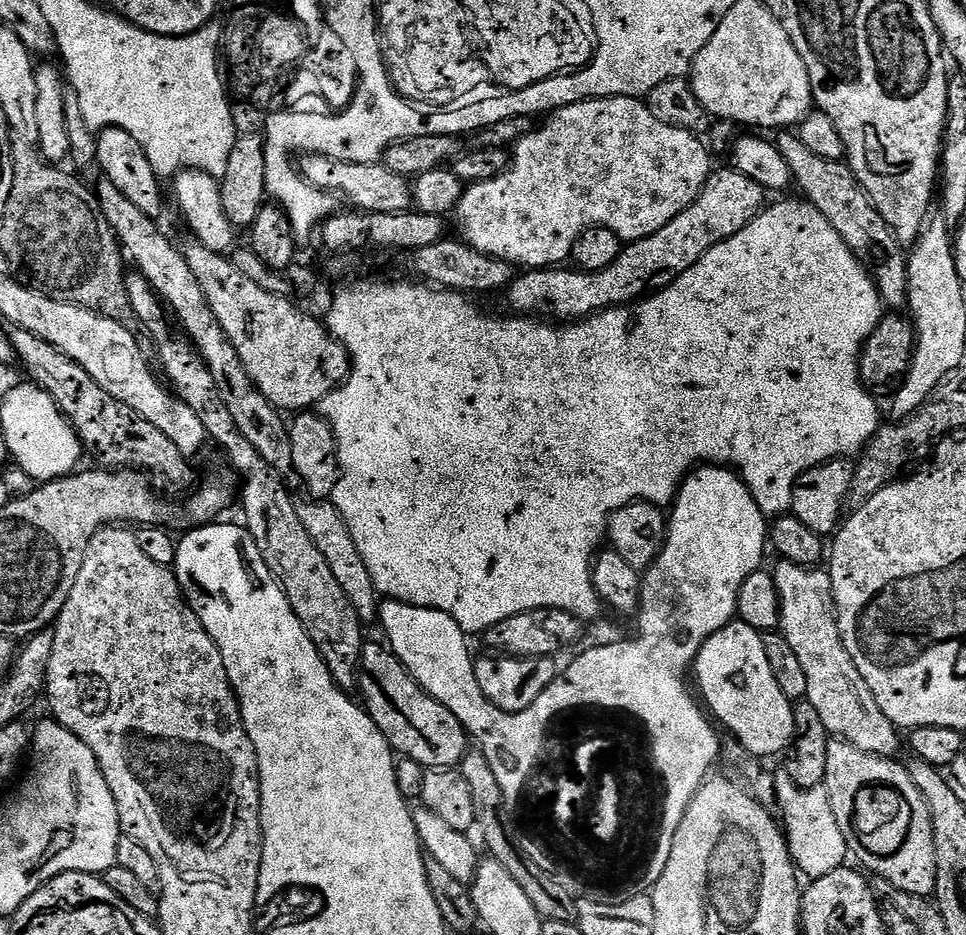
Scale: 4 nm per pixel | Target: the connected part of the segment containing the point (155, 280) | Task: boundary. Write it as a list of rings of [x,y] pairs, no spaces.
[[[101,179],[101,184],[95,185],[94,191],[99,199],[102,214],[106,214],[106,222],[110,222],[127,259],[136,263],[133,264],[135,269],[147,278],[178,324],[180,319],[179,327],[183,335],[192,341],[192,345],[206,362],[242,438],[246,438],[246,442],[250,442],[250,446],[254,446],[254,450],[258,450],[258,454],[262,454],[262,458],[266,458],[266,462],[270,462],[274,470],[281,474],[291,473],[292,443],[288,437],[289,425],[277,408],[257,390],[250,374],[246,374],[246,366],[242,366],[238,350],[234,350],[218,318],[214,318],[214,310],[210,310],[210,302],[206,302],[206,294],[198,278],[194,278],[190,262],[186,262],[186,258],[180,253],[177,241],[172,241],[156,225],[159,223],[153,217],[142,214],[142,210],[138,210],[138,206],[134,206],[134,202],[130,202],[130,198],[126,198],[126,194],[122,194],[122,190],[118,190],[118,186],[111,184],[108,179]]]

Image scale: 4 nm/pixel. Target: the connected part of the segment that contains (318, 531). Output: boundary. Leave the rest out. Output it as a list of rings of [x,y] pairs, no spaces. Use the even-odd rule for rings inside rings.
[[[312,500],[307,503],[300,502],[296,506],[298,518],[302,518],[302,526],[306,526],[306,534],[310,534],[322,558],[326,558],[326,566],[330,566],[338,586],[342,586],[342,594],[350,598],[350,606],[354,606],[361,622],[375,621],[378,616],[378,593],[370,578],[370,570],[366,570],[366,562],[362,562],[362,554],[358,554],[358,546],[354,546],[354,538],[342,514],[331,502]]]

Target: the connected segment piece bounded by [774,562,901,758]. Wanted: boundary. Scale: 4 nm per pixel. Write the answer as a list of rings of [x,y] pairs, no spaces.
[[[787,562],[777,563],[777,568],[774,568],[774,575],[776,577],[776,589],[780,595],[780,627],[779,631],[786,638],[786,642],[790,642],[790,646],[794,649],[794,654],[798,654],[798,662],[802,662],[802,670],[806,670],[806,690],[808,695],[806,697],[807,703],[814,706],[814,710],[818,710],[818,718],[822,718],[822,726],[826,726],[826,730],[833,736],[842,740],[848,740],[853,746],[869,752],[872,756],[886,756],[889,758],[895,757],[896,751],[900,748],[900,736],[895,724],[890,722],[890,718],[886,718],[886,714],[882,714],[882,710],[878,706],[878,702],[874,698],[874,694],[870,694],[870,686],[866,686],[866,682],[862,678],[862,674],[858,674],[858,666],[854,666],[854,662],[850,658],[850,654],[846,650],[846,646],[840,637],[840,627],[836,621],[836,603],[832,597],[832,578],[827,571],[823,572],[823,567],[813,566],[807,568],[801,564],[790,564]]]

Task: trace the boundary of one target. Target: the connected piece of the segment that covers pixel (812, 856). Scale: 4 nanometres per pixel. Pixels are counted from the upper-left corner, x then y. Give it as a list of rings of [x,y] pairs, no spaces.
[[[780,776],[776,779],[776,799],[779,813],[781,811],[784,816],[783,820],[781,814],[793,863],[807,879],[817,880],[845,865],[850,849],[834,817],[829,792],[823,785],[810,789],[800,788],[788,777]]]

